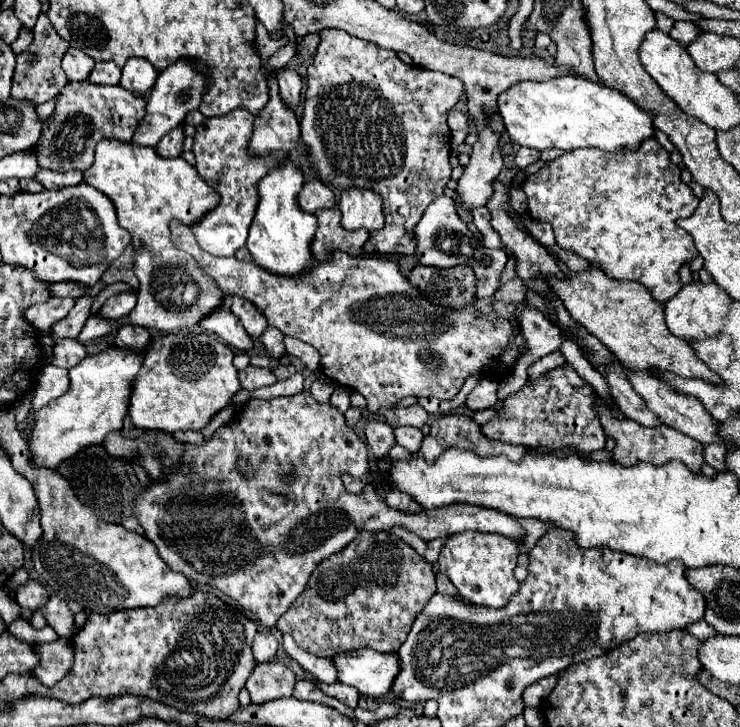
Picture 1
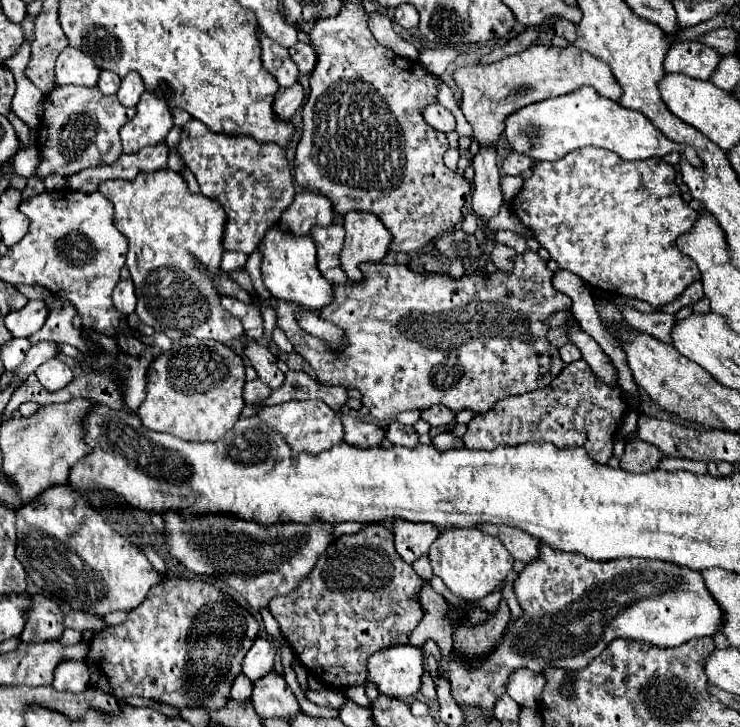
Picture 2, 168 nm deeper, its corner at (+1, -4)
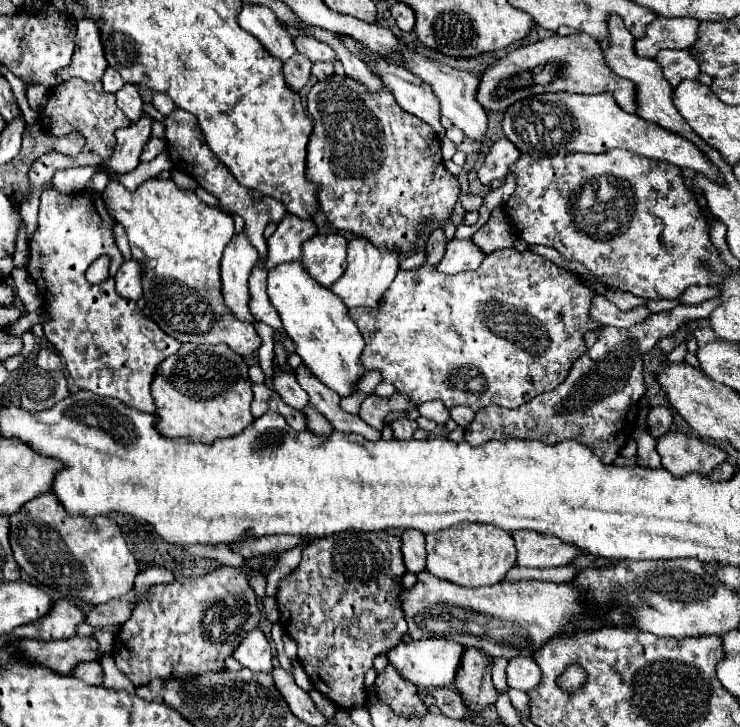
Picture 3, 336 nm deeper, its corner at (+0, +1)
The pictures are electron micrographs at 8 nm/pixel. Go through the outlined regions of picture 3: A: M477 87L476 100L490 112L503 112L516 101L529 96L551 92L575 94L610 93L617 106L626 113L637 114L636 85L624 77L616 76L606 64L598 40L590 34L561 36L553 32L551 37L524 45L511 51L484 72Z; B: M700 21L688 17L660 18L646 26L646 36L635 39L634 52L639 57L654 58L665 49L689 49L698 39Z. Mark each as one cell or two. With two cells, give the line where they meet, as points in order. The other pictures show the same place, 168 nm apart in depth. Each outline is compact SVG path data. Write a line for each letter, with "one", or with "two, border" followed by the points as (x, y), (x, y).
A: one
B: one

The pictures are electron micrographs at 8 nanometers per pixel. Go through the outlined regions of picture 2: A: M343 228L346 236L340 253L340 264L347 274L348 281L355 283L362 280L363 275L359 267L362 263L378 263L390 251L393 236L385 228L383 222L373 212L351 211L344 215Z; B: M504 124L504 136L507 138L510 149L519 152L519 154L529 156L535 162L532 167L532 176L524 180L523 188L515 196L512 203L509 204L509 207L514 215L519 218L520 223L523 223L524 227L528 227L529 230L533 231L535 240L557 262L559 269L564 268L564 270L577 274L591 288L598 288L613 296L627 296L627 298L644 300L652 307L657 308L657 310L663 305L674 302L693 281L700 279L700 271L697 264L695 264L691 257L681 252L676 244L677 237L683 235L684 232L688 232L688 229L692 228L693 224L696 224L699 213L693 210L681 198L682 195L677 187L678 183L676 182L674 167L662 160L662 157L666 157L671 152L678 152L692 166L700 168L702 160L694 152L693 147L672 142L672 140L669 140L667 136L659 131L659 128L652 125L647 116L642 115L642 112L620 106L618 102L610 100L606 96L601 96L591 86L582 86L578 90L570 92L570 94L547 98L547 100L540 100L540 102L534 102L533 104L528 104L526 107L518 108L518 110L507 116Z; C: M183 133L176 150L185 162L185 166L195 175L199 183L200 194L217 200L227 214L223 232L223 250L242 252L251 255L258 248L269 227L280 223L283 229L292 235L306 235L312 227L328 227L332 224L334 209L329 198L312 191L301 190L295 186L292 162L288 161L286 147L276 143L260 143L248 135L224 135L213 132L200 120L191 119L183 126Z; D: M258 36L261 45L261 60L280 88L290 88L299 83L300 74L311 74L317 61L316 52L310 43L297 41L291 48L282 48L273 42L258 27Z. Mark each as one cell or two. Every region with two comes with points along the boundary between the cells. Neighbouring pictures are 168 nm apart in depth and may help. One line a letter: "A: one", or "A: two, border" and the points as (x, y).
A: one
B: two, border (661, 157), (625, 160), (602, 147), (583, 146), (558, 159), (535, 162)
C: two, border (297, 189), (293, 199), (282, 211), (279, 218), (280, 222)
D: two, border (288, 49), (288, 56), (300, 73)

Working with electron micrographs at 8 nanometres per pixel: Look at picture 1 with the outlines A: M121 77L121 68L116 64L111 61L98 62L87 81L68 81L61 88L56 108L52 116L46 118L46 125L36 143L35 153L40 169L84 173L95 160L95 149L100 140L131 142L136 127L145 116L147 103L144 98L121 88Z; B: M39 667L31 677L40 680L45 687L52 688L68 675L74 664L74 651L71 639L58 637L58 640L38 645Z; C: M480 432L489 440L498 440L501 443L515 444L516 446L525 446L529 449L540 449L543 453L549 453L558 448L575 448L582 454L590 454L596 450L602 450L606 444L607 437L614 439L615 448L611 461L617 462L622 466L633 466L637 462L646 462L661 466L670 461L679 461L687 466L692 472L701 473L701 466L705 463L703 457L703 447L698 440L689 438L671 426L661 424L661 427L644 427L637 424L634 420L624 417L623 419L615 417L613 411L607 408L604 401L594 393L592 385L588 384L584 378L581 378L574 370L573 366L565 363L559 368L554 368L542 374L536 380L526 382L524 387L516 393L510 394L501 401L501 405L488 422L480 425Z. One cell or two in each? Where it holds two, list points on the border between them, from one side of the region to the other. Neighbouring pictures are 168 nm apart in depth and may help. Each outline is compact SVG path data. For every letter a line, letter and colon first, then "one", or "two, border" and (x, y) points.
A: two, border (87, 81), (96, 84), (118, 85)
B: one
C: two, border (597, 397), (593, 407), (598, 413), (606, 437)

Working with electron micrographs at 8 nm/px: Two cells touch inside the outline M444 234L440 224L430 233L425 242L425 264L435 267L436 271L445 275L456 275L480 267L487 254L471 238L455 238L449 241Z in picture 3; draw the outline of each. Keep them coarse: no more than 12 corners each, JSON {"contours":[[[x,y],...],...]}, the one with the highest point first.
{"contours":[[[438,224],[425,246],[425,264],[436,267],[449,239]],[[471,238],[451,239],[436,271],[456,275],[476,270],[486,252]]]}

